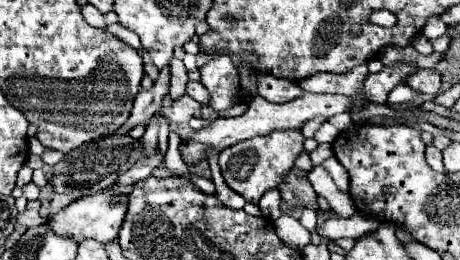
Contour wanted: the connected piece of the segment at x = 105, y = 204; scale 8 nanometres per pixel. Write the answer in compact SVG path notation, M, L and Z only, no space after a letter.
M105 190L99 192L95 196L85 196L81 200L71 202L67 208L59 210L57 214L49 216L49 224L51 224L51 232L59 234L59 236L71 236L75 242L83 242L83 240L97 240L97 242L111 242L117 238L119 228L125 220L125 212L127 212L127 202L113 202L115 192L113 190Z

